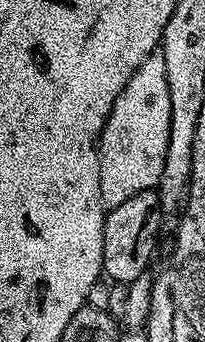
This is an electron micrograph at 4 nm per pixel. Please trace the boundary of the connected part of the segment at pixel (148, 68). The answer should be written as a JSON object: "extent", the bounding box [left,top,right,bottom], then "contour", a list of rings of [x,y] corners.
{"extent":[100,53,170,204],"contour":[[[153,53],[133,73],[110,109],[110,117],[100,134],[100,188],[102,197],[113,204],[126,201],[138,193],[159,188],[162,165],[166,163],[166,145],[170,145],[170,89],[166,85],[164,57]]]}

